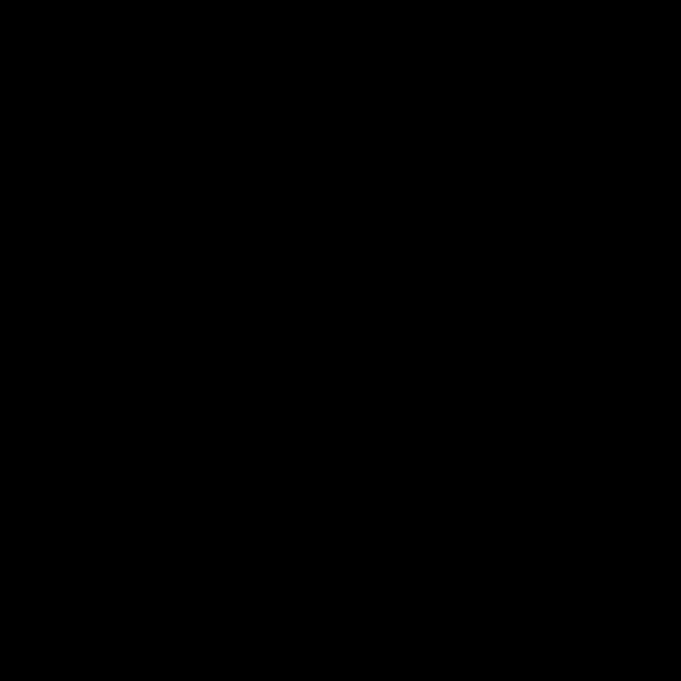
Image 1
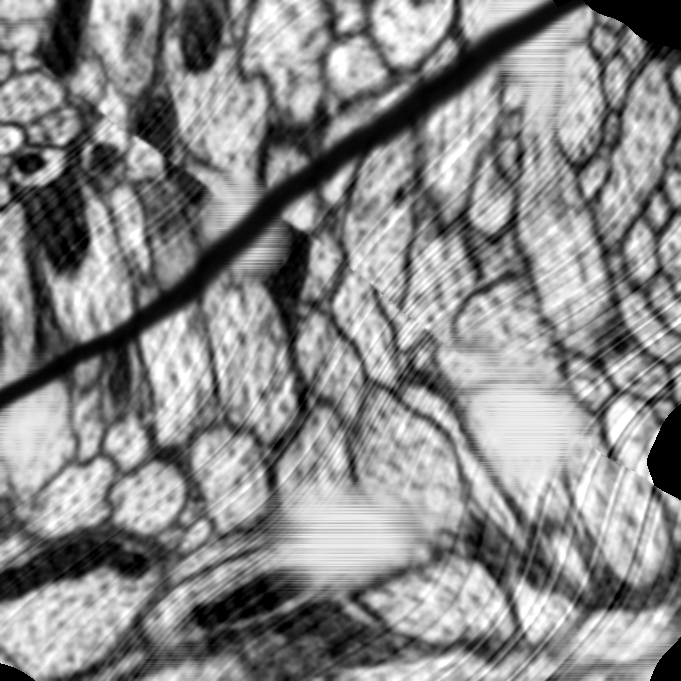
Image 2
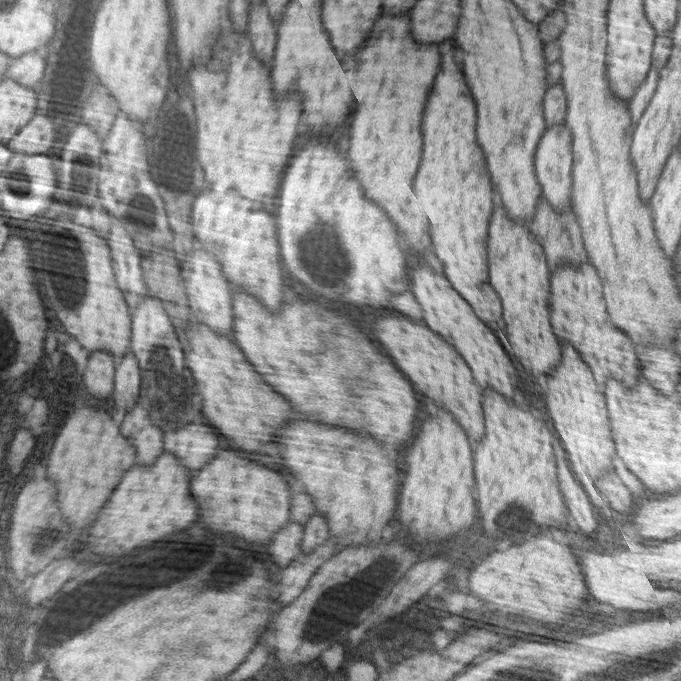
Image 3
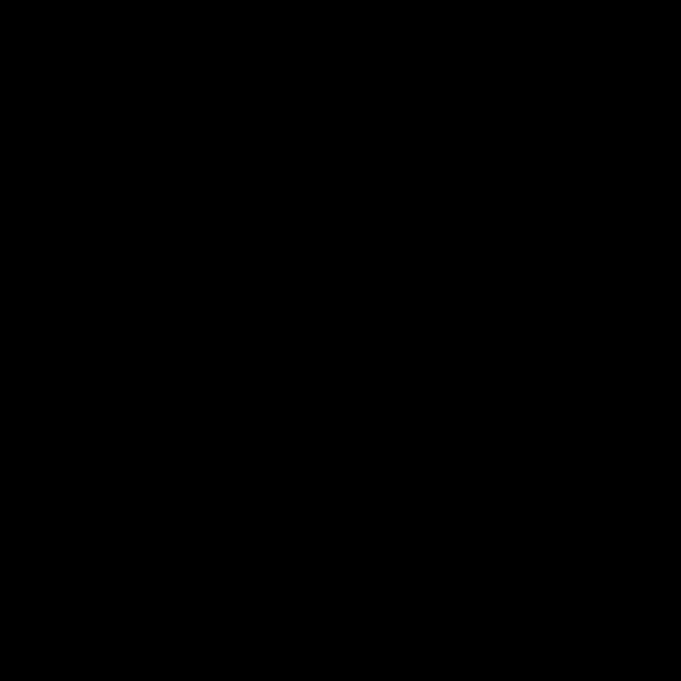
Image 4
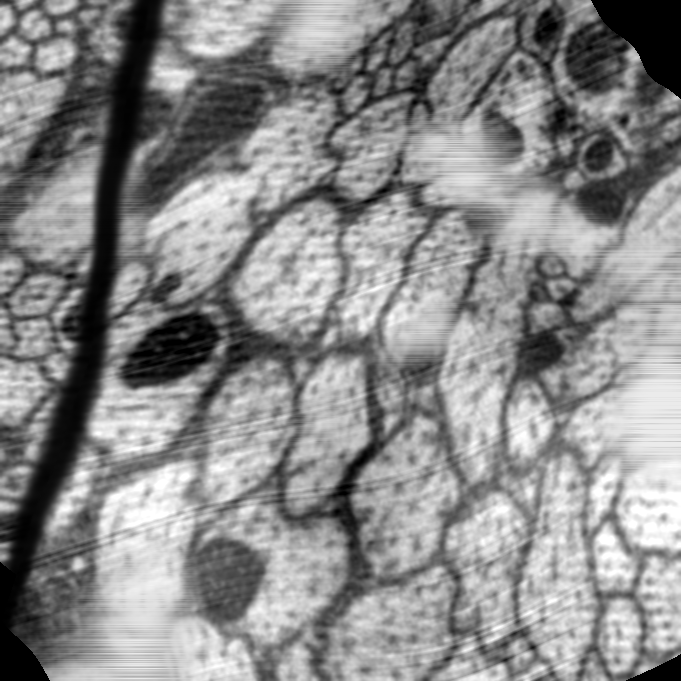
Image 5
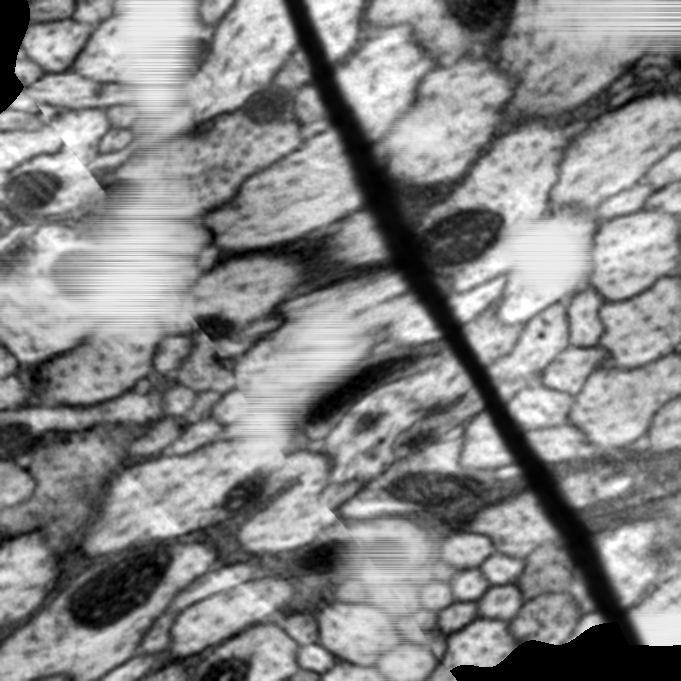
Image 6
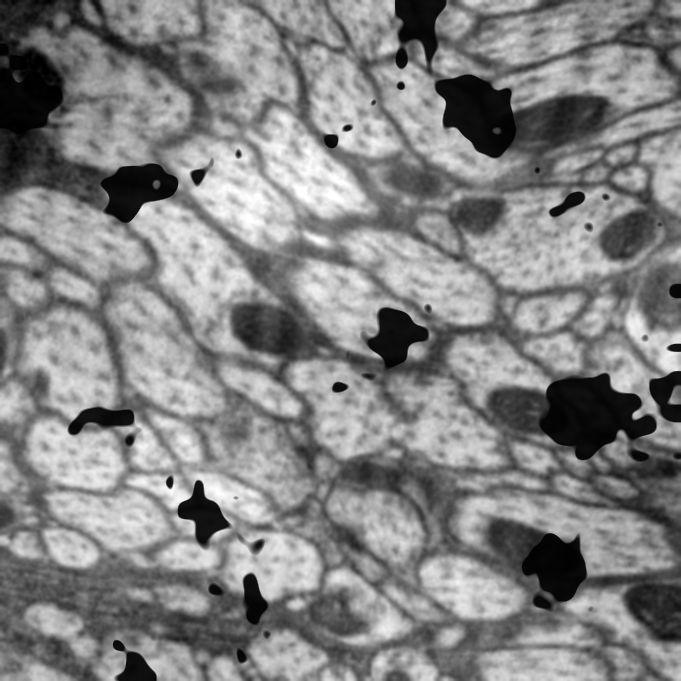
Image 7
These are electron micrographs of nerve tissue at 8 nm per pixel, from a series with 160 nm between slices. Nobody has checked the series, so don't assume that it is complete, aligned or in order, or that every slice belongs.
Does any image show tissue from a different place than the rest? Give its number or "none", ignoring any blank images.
none

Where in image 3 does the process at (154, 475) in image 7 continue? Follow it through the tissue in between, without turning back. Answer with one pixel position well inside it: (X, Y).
(135, 425)

